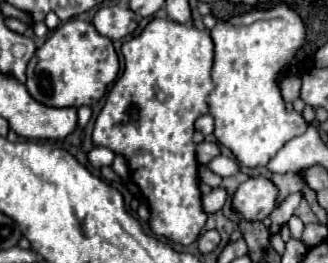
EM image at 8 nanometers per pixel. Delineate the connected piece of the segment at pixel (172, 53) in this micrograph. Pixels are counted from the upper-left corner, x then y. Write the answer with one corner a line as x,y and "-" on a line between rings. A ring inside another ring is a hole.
154,18
140,36
134,36
122,46
124,72
106,96
106,104
96,118
92,142
94,146
108,146
116,154
124,154
130,166
134,182
142,188
150,202
152,218
150,226
158,236
166,236
178,244
192,244
204,224
206,212
200,204
199,164
194,154
194,120
198,116
210,114
208,94
214,88
210,78
214,44
208,30
198,30
194,24
178,24
168,18

